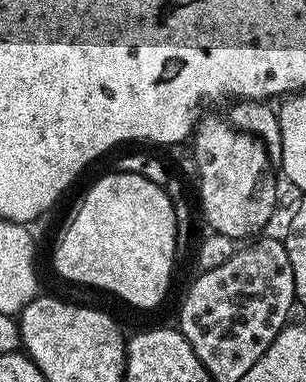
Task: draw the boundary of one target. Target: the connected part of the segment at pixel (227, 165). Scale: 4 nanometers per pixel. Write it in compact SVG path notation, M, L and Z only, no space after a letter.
M223 116L207 117L197 124L190 138L190 150L197 159L199 169L199 212L200 209L204 212L204 217L208 220L207 228L213 233L230 235L234 239L255 238L267 230L264 228L267 227L268 220L272 221L274 217L270 205L254 205L250 201L250 195L256 193L262 183L262 173L258 169L262 165L260 153L264 146L252 143L248 133L234 128Z

